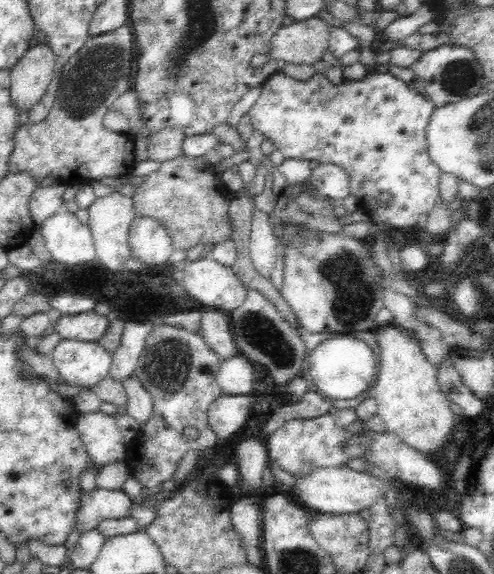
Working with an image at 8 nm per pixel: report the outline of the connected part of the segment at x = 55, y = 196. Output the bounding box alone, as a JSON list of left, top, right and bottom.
[28,180,68,226]

